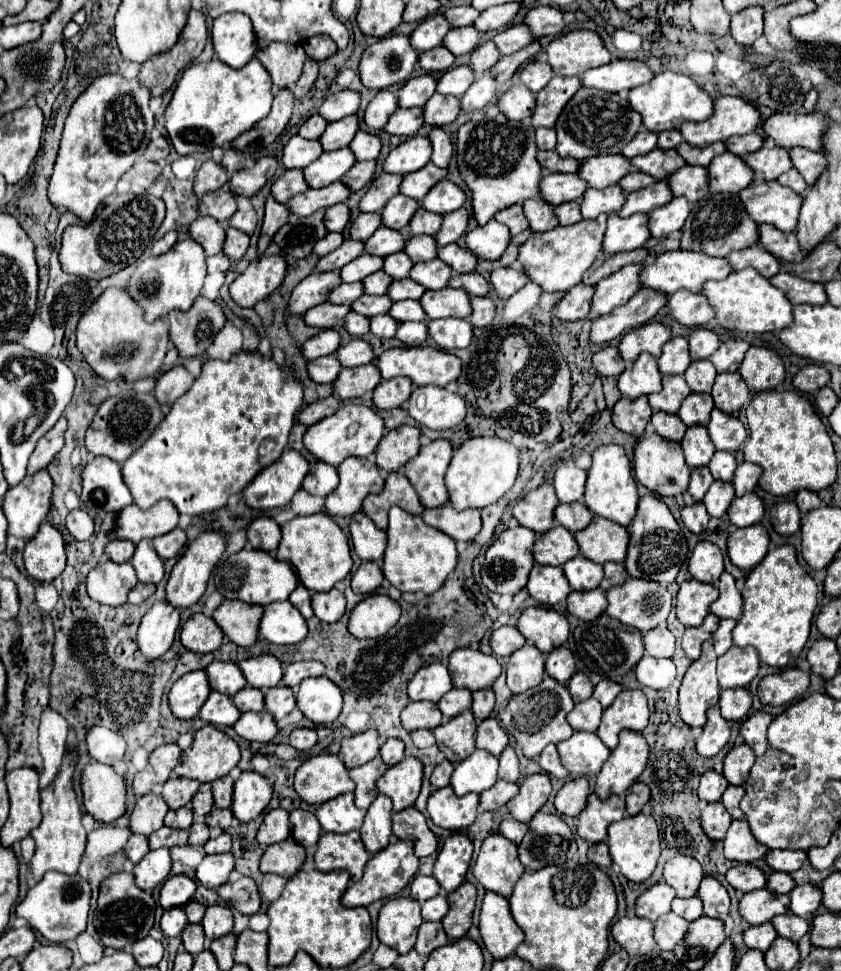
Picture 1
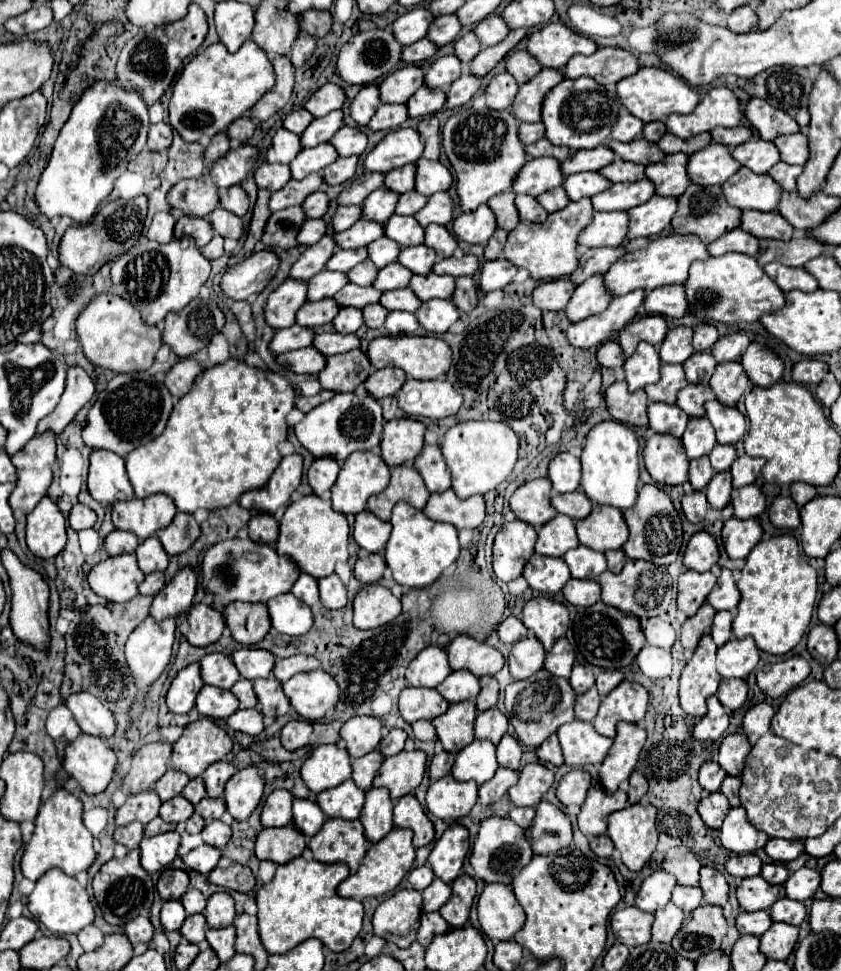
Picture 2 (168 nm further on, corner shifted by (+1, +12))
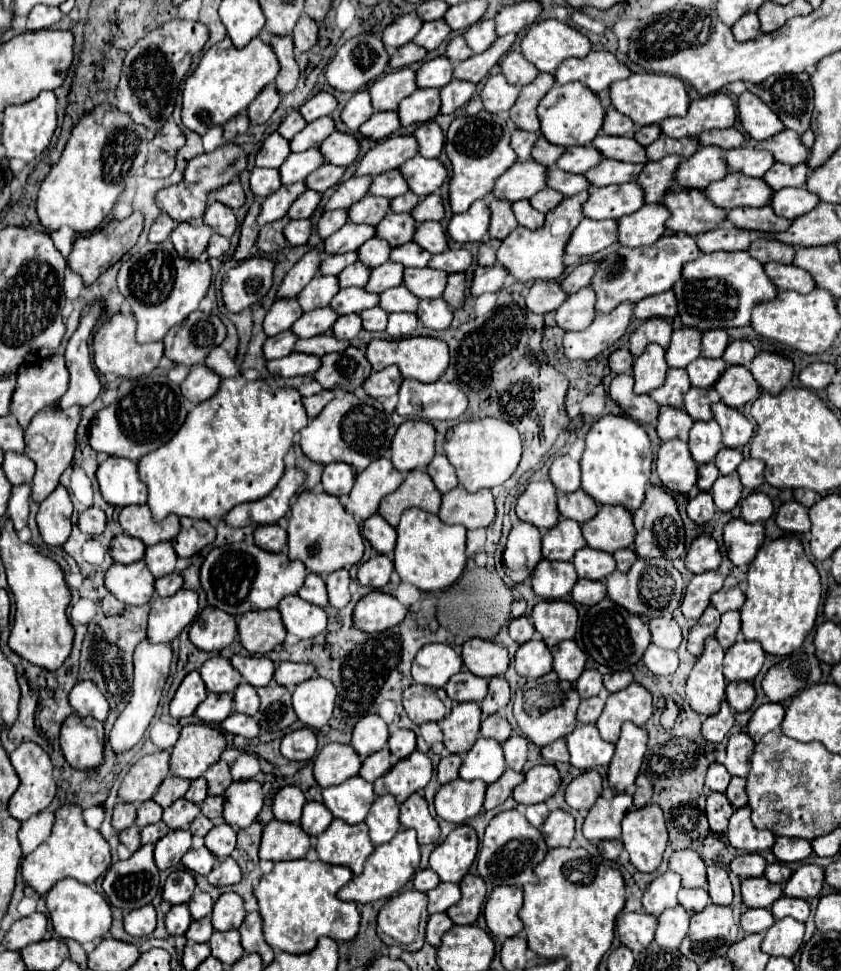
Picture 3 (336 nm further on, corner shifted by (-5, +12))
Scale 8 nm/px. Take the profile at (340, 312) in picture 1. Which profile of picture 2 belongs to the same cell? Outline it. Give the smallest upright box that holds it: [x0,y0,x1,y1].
[296,298,338,328]

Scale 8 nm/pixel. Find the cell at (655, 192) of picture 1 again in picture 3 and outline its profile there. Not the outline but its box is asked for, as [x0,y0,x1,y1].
[582,182,644,220]

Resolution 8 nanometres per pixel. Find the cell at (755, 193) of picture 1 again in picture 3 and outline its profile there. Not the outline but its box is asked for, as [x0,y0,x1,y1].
[704,172,772,210]

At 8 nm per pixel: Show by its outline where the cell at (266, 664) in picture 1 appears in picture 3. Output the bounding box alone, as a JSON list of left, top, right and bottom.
[232,656,274,688]

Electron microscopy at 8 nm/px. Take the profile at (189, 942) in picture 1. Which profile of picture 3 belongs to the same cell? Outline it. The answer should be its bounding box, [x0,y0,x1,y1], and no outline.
[186,918,214,942]

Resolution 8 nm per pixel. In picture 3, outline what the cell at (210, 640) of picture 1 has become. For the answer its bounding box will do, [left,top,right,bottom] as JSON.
[190,608,236,652]

